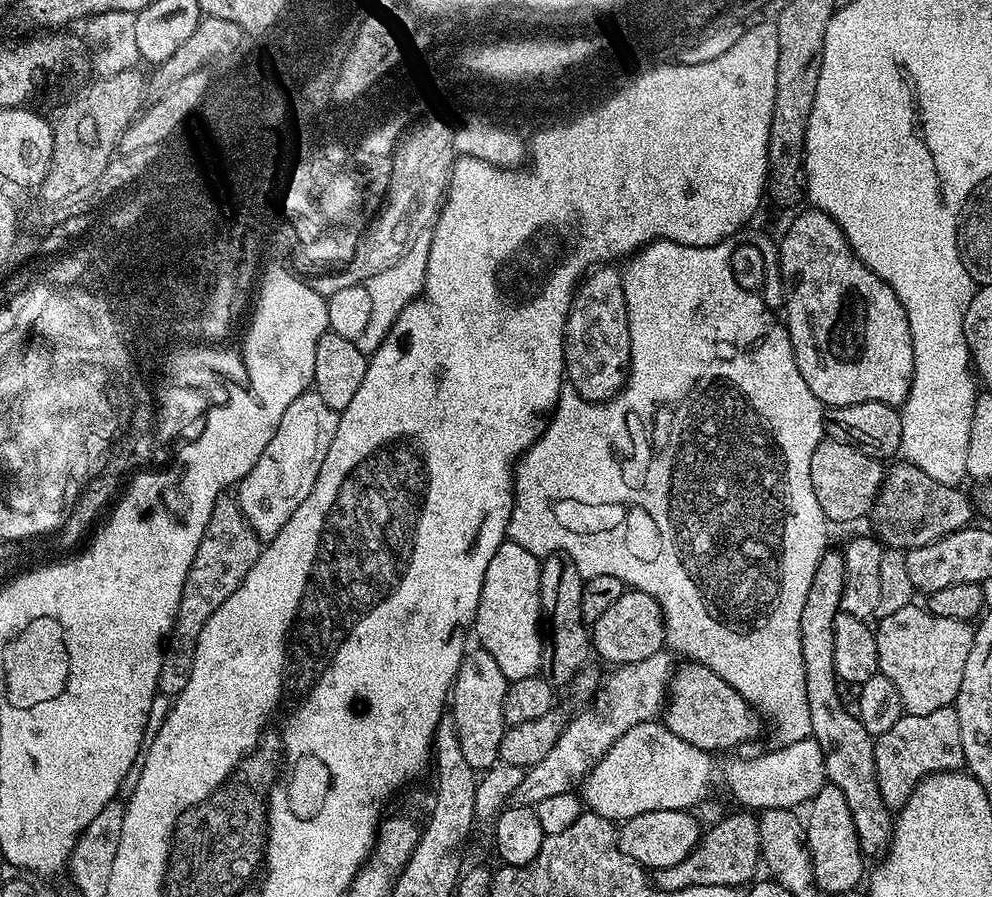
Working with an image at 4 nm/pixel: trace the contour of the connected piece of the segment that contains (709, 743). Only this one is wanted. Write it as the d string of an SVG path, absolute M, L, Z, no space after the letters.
M684 662L672 674L668 683L668 699L662 713L662 722L670 730L670 734L678 734L682 742L690 742L690 746L698 746L698 750L706 750L713 754L724 754L727 748L736 748L746 740L755 738L758 732L759 713L751 704L747 704L714 670L705 664Z

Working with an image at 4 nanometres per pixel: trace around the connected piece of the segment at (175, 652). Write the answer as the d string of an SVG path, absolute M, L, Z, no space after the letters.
M221 494L214 502L214 510L210 510L210 522L206 522L206 530L202 534L202 542L198 542L198 554L194 554L194 562L186 574L186 582L182 586L182 598L178 602L176 617L172 623L172 630L168 633L166 647L164 649L164 661L158 674L157 693L175 698L180 695L182 690L186 690L186 682L190 682L190 670L194 666L194 650L198 646L198 634L202 634L202 626L242 586L242 578L250 574L250 566L258 562L262 551L262 541L256 537L254 530L249 526L248 520L242 514L240 503L236 501L235 495Z

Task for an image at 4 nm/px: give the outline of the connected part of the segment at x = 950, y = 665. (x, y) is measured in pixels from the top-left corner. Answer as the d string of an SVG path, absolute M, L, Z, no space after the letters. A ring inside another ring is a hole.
M913 602L894 610L894 614L879 617L874 631L878 642L878 670L890 682L902 698L902 706L909 716L914 714L934 714L934 710L955 705L958 686L962 686L962 674L966 671L966 658L970 655L973 625L966 620L938 618L938 614L929 612L927 607Z

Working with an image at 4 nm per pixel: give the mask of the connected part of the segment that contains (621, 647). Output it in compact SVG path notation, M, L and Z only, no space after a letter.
M625 590L616 602L599 615L590 626L590 648L608 663L608 666L642 662L650 654L658 654L666 644L664 611L658 601L645 592Z

